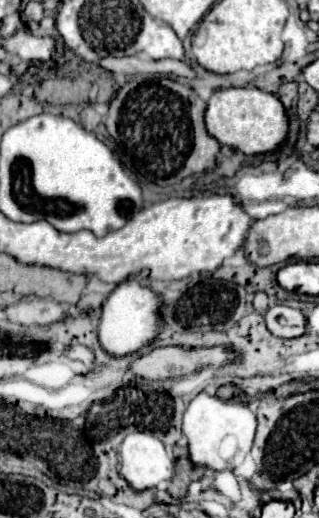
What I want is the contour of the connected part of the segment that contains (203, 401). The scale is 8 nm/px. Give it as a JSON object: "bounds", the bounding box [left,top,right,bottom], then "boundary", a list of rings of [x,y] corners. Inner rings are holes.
{"bounds":[182,392,256,470],"boundary":[[[200,392],[186,408],[182,432],[190,440],[188,444],[190,460],[196,466],[208,466],[214,470],[232,470],[248,456],[252,448],[256,432],[256,414],[244,402],[222,400],[214,394]]]}

